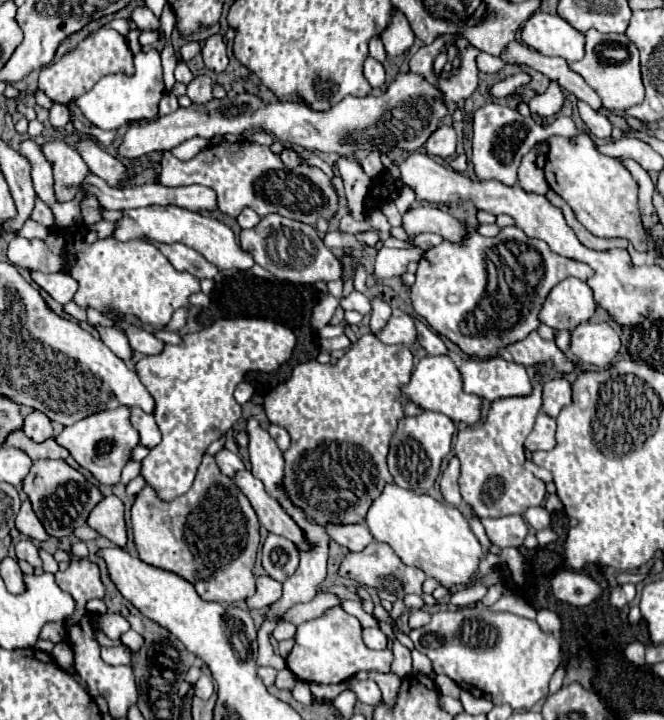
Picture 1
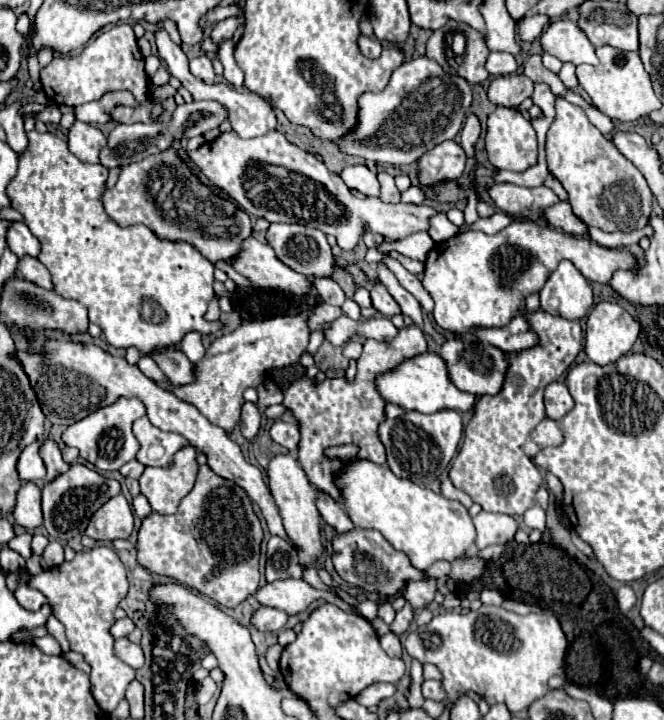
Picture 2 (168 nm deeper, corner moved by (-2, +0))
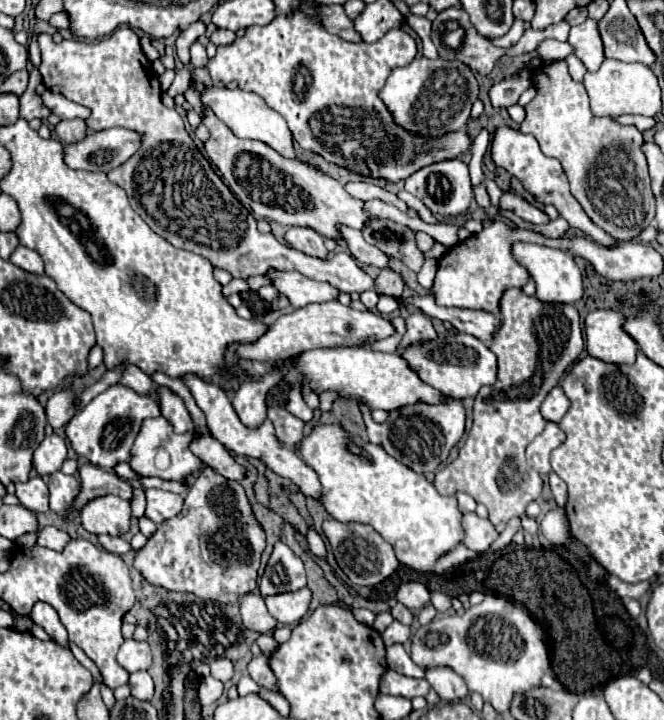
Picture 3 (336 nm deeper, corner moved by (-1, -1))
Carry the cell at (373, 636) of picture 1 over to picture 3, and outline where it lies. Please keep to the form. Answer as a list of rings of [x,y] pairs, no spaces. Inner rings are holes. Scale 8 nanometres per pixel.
[[[391,644],[387,648],[387,666],[391,670],[411,676],[411,678],[425,678],[425,670],[409,658],[409,654],[405,652],[405,648],[401,644]]]

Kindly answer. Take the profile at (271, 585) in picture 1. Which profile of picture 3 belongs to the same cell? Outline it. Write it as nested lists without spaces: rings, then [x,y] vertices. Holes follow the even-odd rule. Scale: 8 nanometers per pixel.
[[[301,588],[301,590],[295,590],[295,592],[273,594],[273,596],[265,598],[267,610],[281,624],[299,622],[307,614],[309,602],[311,602],[311,590],[309,588]]]

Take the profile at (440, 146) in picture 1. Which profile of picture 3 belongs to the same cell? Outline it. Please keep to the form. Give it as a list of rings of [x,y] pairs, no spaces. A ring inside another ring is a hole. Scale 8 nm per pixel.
[[[459,158],[441,160],[441,162],[435,162],[417,170],[405,180],[405,190],[415,194],[433,214],[443,214],[443,216],[463,214],[469,208],[469,202],[473,198],[473,188],[469,182],[469,168]]]

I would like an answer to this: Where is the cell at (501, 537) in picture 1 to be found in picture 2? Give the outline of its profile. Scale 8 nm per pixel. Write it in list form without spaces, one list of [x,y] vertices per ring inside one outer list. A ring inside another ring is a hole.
[[[480,511],[474,517],[474,525],[476,525],[476,545],[480,549],[488,547],[488,545],[504,545],[510,539],[514,539],[514,533],[518,529],[518,523],[510,517],[510,515],[498,515],[498,513],[488,513],[488,511]]]

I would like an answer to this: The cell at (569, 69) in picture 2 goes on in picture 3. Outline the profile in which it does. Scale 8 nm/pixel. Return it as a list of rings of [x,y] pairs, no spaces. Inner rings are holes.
[[[567,56],[565,62],[567,62],[567,66],[569,66],[569,76],[571,76],[575,82],[581,82],[581,80],[583,80],[583,74],[585,74],[587,70],[585,70],[585,66],[579,62],[579,58]]]

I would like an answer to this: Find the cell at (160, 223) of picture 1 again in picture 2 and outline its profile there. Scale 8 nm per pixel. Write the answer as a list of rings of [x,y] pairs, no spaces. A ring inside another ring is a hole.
[[[254,237],[246,239],[242,245],[242,253],[234,259],[232,267],[248,277],[254,285],[284,291],[290,295],[308,295],[314,285],[312,279],[292,271],[288,265],[284,265],[274,249],[268,243],[260,243]]]

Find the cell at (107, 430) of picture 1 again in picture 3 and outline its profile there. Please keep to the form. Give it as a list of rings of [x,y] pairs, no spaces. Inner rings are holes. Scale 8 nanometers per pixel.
[[[111,386],[107,392],[93,398],[77,416],[73,416],[73,420],[65,426],[65,434],[79,456],[85,456],[91,464],[103,470],[113,470],[115,464],[129,462],[141,422],[159,414],[159,406],[153,398],[139,396],[125,386]]]

